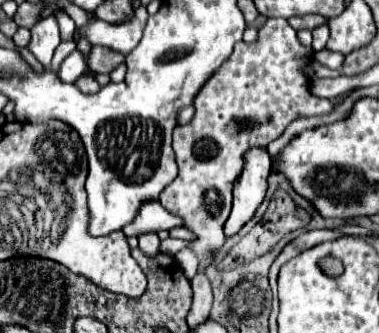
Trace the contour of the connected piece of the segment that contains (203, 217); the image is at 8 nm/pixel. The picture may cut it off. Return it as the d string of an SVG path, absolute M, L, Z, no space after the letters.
M267 19L259 29L257 41L239 41L233 55L205 83L193 101L193 119L173 131L179 175L159 197L167 211L185 221L195 239L165 239L161 241L163 253L175 255L181 249L189 249L199 259L199 273L205 273L213 255L225 243L223 225L231 211L233 185L245 167L245 153L253 147L267 147L295 119L327 115L333 109L329 99L315 97L309 91L311 81L305 67L311 61L311 53L313 49L299 41L297 31L285 19Z

